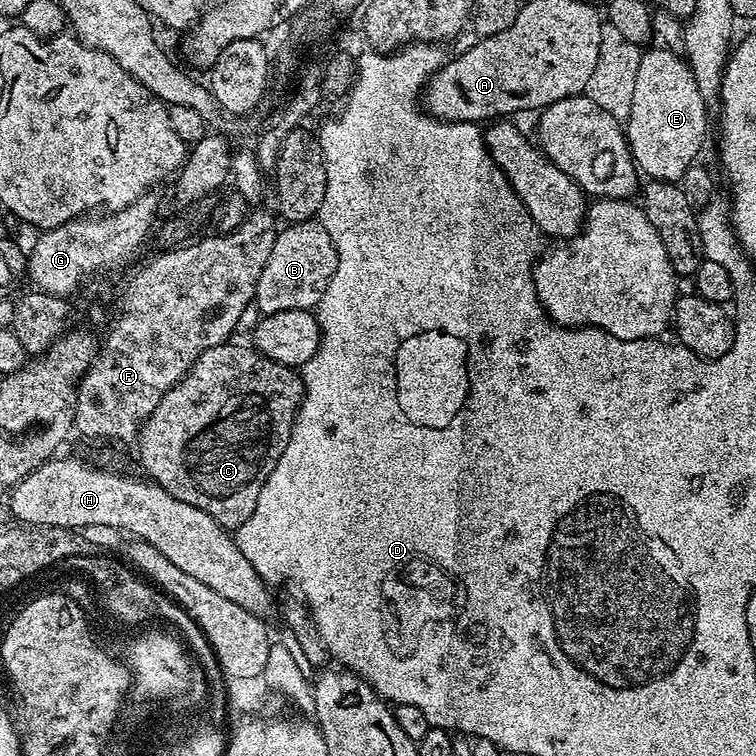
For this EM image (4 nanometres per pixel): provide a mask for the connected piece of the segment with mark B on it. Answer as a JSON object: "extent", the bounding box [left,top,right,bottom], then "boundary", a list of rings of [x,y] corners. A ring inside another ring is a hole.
{"extent":[254,219,337,316],"boundary":[[[319,219],[285,223],[276,233],[266,266],[262,266],[254,305],[261,316],[278,314],[282,310],[315,309],[322,302],[322,294],[326,294],[326,286],[330,286],[337,266],[334,242],[330,242],[330,234],[326,234]]]}

